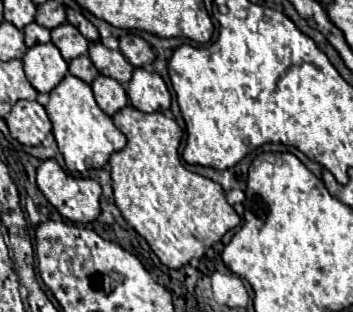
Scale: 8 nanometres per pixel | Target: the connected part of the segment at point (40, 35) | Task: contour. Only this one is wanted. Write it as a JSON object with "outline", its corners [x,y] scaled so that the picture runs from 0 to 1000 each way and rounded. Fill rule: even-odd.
{"outline":[[[85,74],[68,87],[74,151],[96,151],[108,138],[142,138],[142,99],[108,74]]]}

